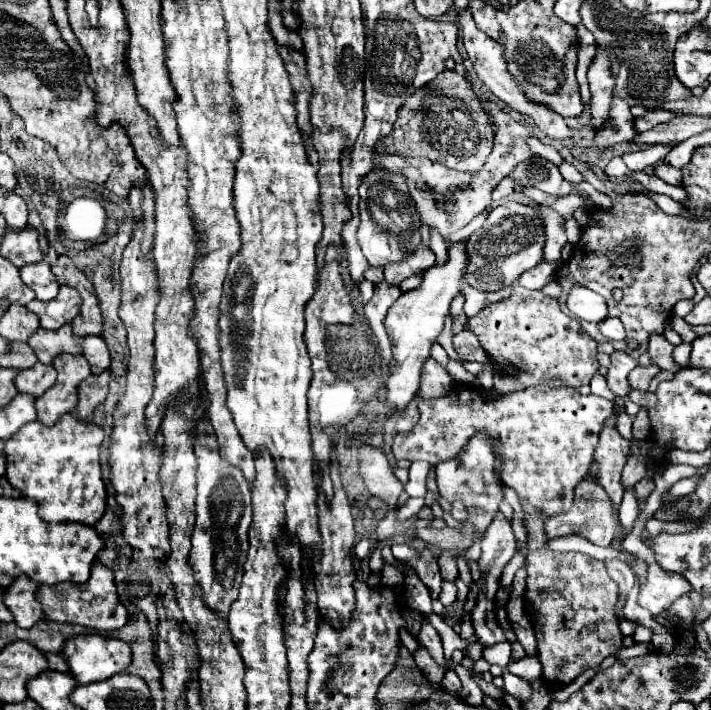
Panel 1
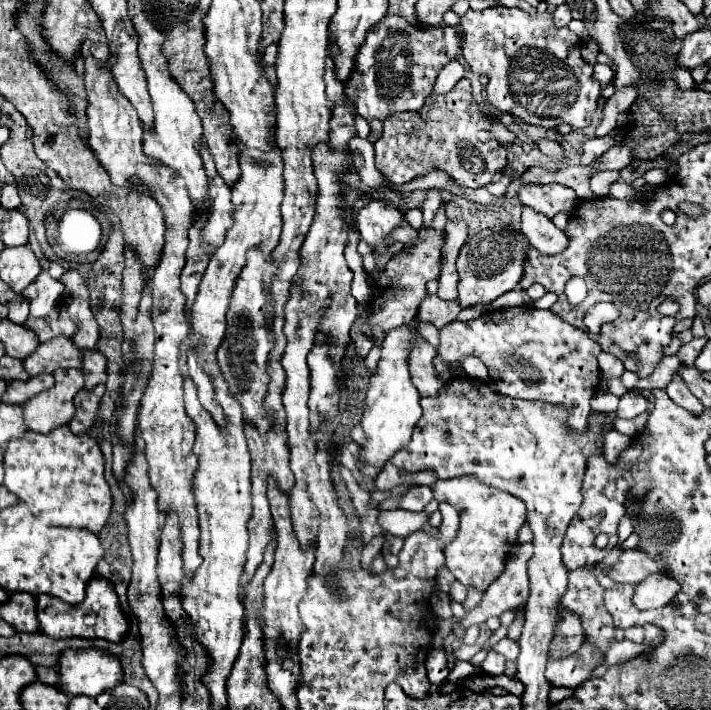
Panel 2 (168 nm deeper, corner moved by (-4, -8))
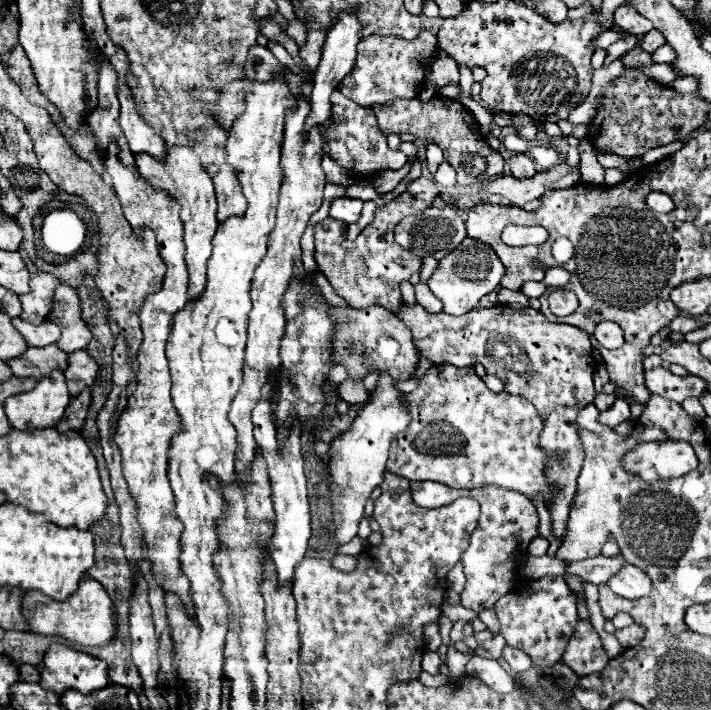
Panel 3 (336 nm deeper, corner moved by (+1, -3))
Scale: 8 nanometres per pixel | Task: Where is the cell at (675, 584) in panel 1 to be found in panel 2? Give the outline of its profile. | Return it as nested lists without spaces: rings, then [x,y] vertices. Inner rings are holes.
[[[651,574],[641,584],[635,586],[635,594],[631,600],[639,610],[663,608],[673,600],[677,590],[679,590],[679,584],[671,576]]]

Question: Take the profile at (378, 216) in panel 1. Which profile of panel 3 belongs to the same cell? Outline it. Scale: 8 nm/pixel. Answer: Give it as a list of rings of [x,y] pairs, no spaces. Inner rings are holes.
[[[340,197],[332,203],[330,207],[330,217],[338,219],[338,221],[344,221],[344,223],[356,223],[360,219],[360,213],[362,213],[362,205],[364,201],[360,199],[348,199],[348,197]]]

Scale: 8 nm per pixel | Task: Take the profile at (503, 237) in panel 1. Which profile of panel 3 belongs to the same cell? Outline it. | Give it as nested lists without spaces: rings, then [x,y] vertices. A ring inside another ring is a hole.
[[[466,237],[452,253],[448,253],[440,261],[438,269],[428,279],[428,287],[444,303],[444,313],[464,315],[470,309],[474,309],[476,303],[484,295],[492,293],[500,285],[504,271],[506,271],[506,267],[502,265],[502,261],[498,259],[498,255],[494,253],[494,249],[490,245],[484,245],[478,239]]]

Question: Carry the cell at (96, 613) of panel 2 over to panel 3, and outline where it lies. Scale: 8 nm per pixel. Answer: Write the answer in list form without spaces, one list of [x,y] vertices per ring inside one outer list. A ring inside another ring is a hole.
[[[82,579],[80,589],[66,601],[56,601],[40,591],[26,591],[22,609],[30,631],[42,635],[60,635],[74,645],[106,645],[116,635],[116,615],[112,599],[96,579]]]

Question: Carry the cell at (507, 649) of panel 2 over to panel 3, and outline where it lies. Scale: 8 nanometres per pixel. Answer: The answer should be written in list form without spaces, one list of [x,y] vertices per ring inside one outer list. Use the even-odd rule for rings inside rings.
[[[504,647],[504,659],[510,663],[512,671],[526,671],[532,667],[532,661],[526,653],[522,653],[520,649],[512,649],[512,647]]]

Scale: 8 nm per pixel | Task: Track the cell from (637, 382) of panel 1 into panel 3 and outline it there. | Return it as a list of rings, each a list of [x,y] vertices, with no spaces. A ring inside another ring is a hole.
[[[616,399],[616,403],[610,409],[600,413],[600,423],[614,427],[622,421],[628,421],[628,417],[630,417],[630,405],[624,399]]]

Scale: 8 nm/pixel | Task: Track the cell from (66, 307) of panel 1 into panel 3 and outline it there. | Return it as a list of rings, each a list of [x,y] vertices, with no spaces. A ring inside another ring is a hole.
[[[16,317],[16,319],[12,319],[12,325],[18,329],[18,333],[26,339],[26,343],[30,347],[44,347],[44,345],[56,343],[60,339],[60,327],[50,319],[46,319],[40,325],[32,325],[32,323]]]

